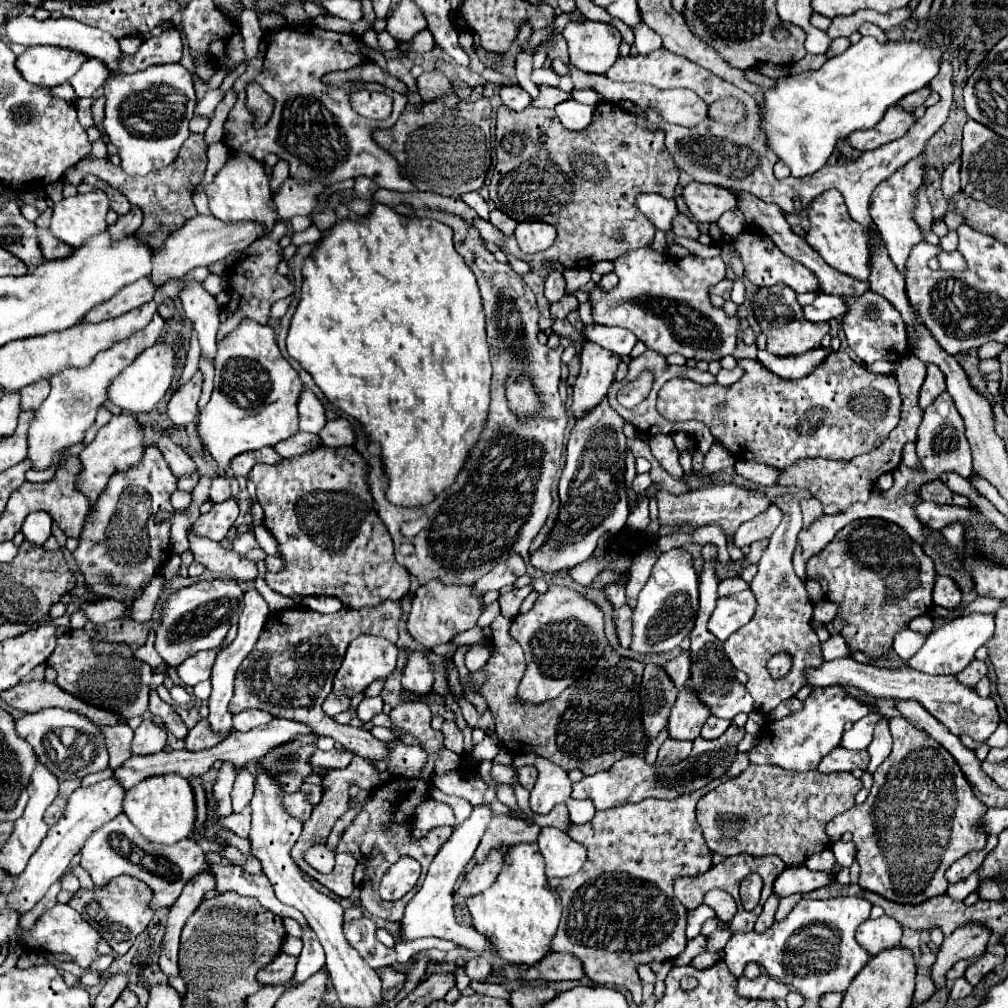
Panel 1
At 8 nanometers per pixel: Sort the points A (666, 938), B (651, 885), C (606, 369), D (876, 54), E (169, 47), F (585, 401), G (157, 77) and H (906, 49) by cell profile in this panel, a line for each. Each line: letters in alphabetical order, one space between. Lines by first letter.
A B
C F
D H
E
G

